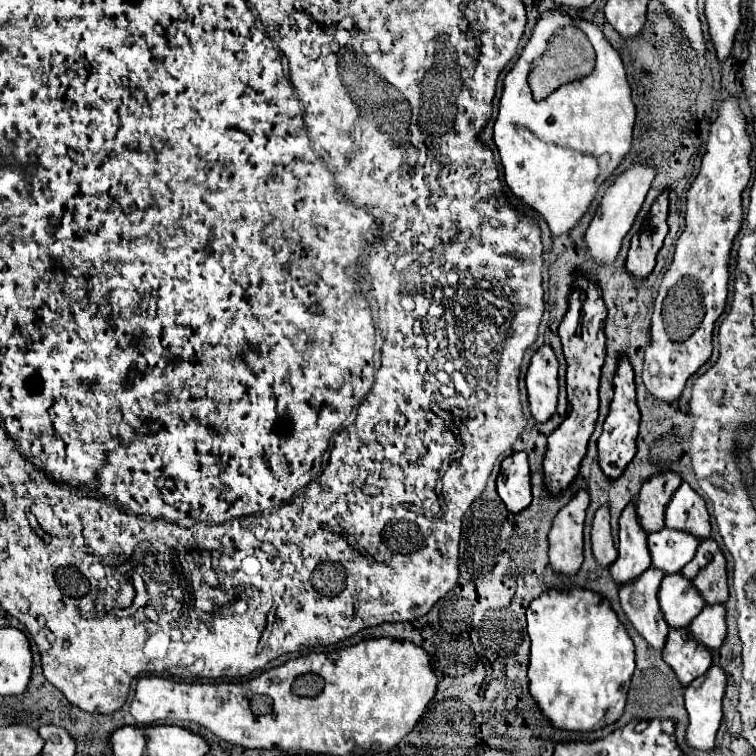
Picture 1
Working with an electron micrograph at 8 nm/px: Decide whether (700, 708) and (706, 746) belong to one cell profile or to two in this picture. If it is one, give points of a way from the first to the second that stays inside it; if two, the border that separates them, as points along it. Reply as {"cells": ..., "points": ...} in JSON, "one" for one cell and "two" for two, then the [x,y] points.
{"cells":"one","points":[[705,727]]}

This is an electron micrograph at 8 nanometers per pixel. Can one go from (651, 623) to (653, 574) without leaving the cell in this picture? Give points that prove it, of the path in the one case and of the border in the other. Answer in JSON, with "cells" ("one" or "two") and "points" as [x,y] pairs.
{"cells":"one","points":[[650,599]]}

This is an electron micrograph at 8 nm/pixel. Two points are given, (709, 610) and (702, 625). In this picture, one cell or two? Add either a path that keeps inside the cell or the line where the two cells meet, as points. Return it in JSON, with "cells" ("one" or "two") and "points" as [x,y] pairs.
{"cells":"one","points":[[703,618]]}

